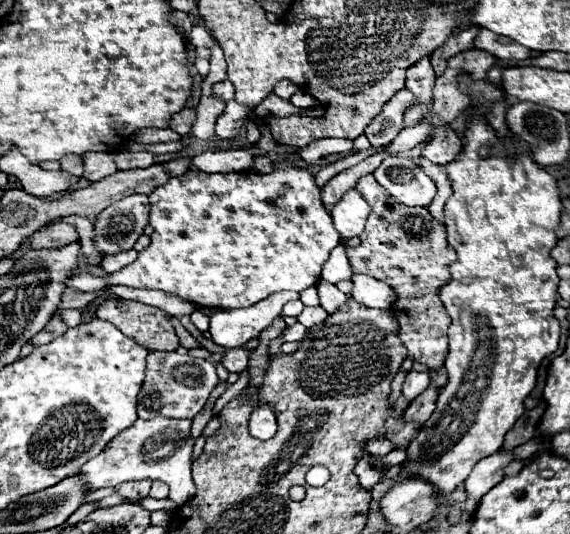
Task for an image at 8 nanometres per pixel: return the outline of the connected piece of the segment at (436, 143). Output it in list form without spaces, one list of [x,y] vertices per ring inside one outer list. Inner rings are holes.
[[[444,123],[442,127],[434,127],[432,135],[420,145],[422,147],[422,155],[426,159],[430,159],[432,163],[438,165],[446,165],[450,163],[450,159],[454,159],[460,151],[460,137],[456,135],[454,127],[450,123]]]

